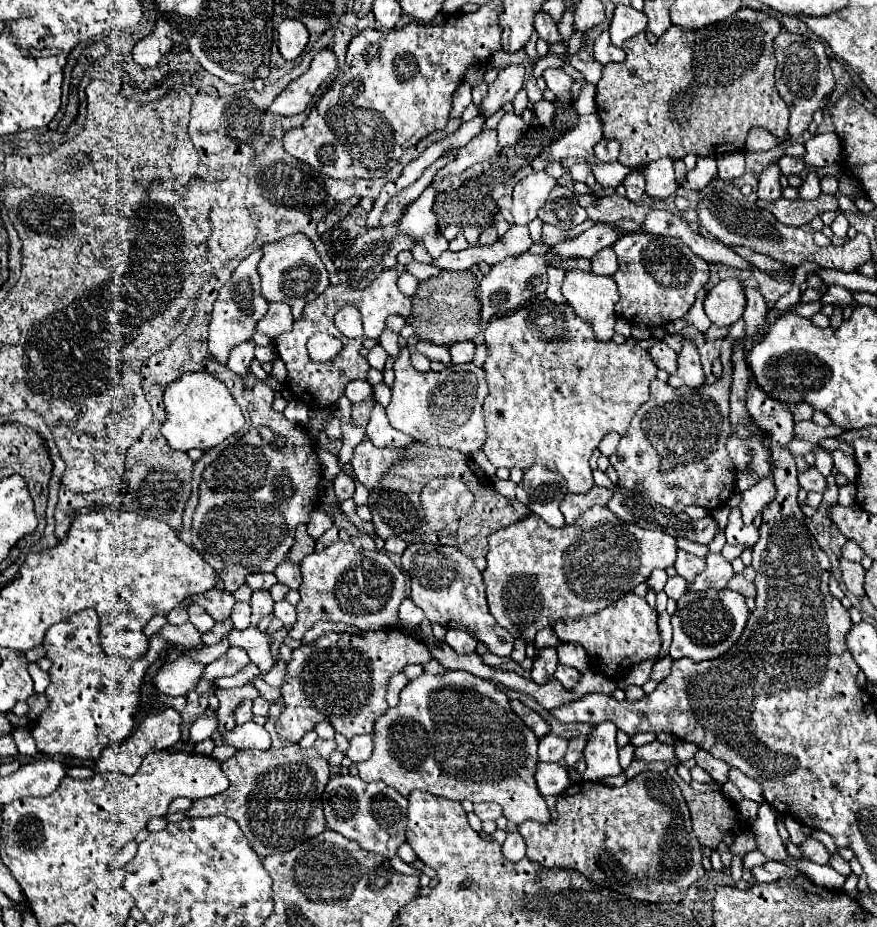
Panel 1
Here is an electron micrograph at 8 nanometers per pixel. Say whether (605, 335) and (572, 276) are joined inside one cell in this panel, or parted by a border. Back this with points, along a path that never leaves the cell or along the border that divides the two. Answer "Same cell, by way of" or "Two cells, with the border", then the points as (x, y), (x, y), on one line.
Same cell, by way of (589, 306)

